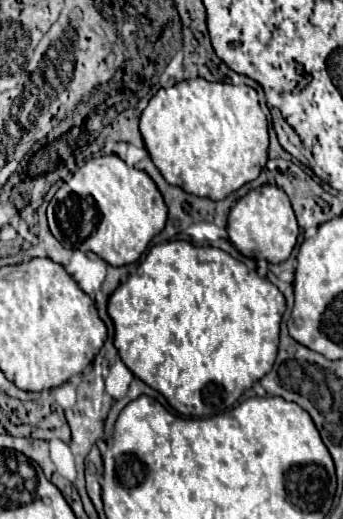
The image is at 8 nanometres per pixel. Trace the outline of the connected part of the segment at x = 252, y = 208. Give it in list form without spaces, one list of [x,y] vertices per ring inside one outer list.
[[[263,185],[259,189],[251,189],[245,197],[241,197],[235,203],[235,207],[229,213],[227,233],[241,255],[251,259],[255,259],[257,255],[269,263],[283,263],[289,259],[297,243],[299,225],[285,191],[277,185]]]

